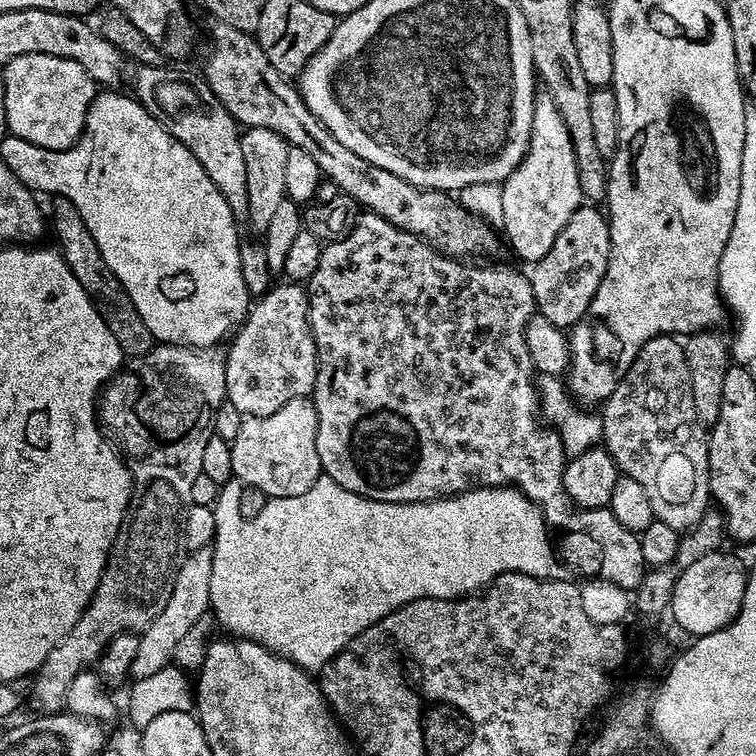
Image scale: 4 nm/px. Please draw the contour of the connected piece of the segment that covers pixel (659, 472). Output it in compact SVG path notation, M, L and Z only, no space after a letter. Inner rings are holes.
M655 336L642 346L626 374L617 382L610 398L602 405L604 428L602 444L621 473L646 490L650 498L653 517L683 534L693 528L710 507L708 491L708 442L705 425L695 416L694 399L691 394L690 371L684 357L684 345L672 336Z

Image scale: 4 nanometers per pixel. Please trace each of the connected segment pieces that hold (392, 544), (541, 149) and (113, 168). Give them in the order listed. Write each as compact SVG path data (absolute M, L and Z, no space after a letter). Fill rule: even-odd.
M322 474L316 479L314 486L306 490L306 494L273 496L265 499L260 512L254 513L249 520L240 513L240 504L236 501L236 488L238 489L238 484L235 479L227 480L225 484L219 485L217 492L220 493L217 494L216 504L214 503L212 508L216 523L216 536L210 545L214 562L214 570L210 573L211 615L216 615L217 622L228 631L225 633L236 638L253 640L255 644L269 648L274 655L284 656L305 670L325 668L351 640L358 638L358 634L362 634L367 628L374 627L382 618L386 618L386 614L398 610L404 604L420 600L424 596L439 600L454 600L461 596L470 596L487 588L492 581L507 572L521 572L543 580L567 580L570 576L568 565L563 563L561 557L554 551L550 529L544 522L543 512L537 508L533 500L529 500L515 486L502 488L477 486L451 498L425 500L423 504L395 504L362 498L350 490L342 490L342 486L334 482L334 478Z
M547 94L536 97L534 116L532 118L532 129L530 130L530 142L522 162L502 182L502 236L512 247L512 252L520 260L535 262L541 260L554 246L554 238L566 226L570 220L570 214L582 206L580 187L578 186L578 162L574 162L574 146L570 142L570 132L566 130L566 122L562 122L562 114L558 114L558 106Z
M104 90L92 99L84 132L75 144L60 152L32 148L28 164L13 163L12 173L33 194L57 192L57 197L74 202L86 230L98 242L106 266L130 294L130 302L146 322L153 341L183 348L212 348L243 321L250 307L240 269L242 237L236 233L238 217L226 206L222 190L202 170L202 162L157 122L135 95L123 96L116 91L120 90Z

